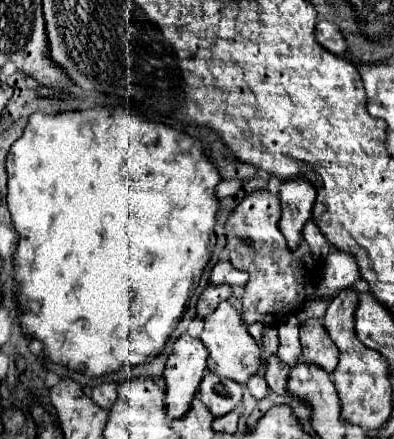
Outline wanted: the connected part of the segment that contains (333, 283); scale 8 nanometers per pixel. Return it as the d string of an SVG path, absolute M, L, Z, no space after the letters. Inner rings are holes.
M349 252L329 254L325 260L325 270L317 288L317 296L335 296L343 288L353 288L361 280L361 272L357 272L357 260L349 256Z

